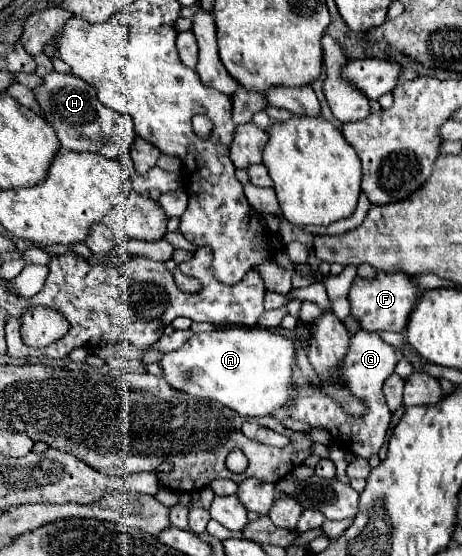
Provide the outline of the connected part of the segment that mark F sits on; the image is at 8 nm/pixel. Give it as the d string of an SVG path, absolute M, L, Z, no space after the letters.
M383 274L375 280L355 278L349 290L351 316L359 322L359 328L365 332L403 332L407 318L415 306L415 298L421 296L411 276L405 274Z

